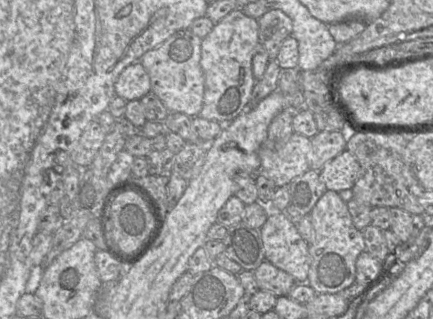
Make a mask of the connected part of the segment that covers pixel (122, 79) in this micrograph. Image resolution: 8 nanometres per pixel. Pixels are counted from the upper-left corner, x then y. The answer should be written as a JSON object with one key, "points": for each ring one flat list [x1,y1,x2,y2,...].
{"points":[[139,61,127,65,118,75,114,85,115,96,126,101,140,100,150,91,149,74]]}

